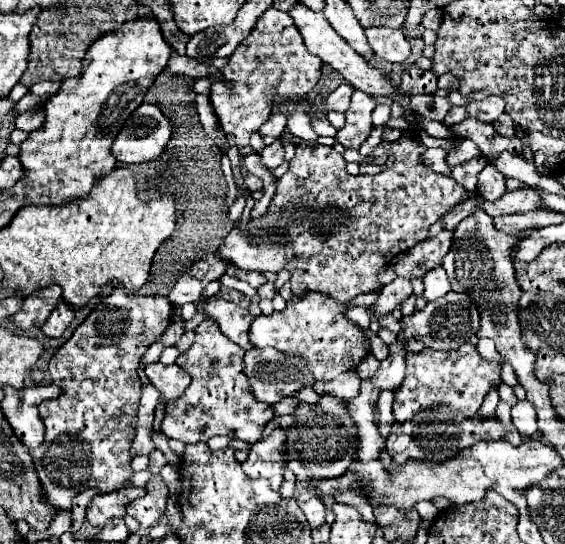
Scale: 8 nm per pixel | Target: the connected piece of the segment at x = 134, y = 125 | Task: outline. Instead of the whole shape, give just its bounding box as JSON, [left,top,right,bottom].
[112,103,172,165]

